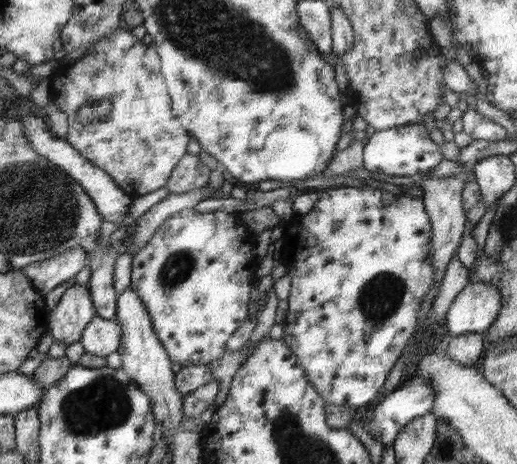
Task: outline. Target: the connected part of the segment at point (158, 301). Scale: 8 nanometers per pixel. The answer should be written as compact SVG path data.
M183 209L183 211L179 211L179 213L168 217L165 222L163 222L163 225L159 226L158 231L151 236L151 239L145 244L145 247L132 257L131 288L139 294L139 298L143 300L147 311L150 312L155 333L158 335L158 339L162 340L162 344L166 352L169 353L169 357L172 361L179 362L182 367L200 364L206 365L209 364L210 361L221 358L225 354L227 340L233 336L233 333L235 333L235 330L239 328L241 323L245 323L245 321L248 320L249 311L247 311L247 305L249 305L249 301L251 301L253 281L259 280L256 271L263 262L259 261L257 257L243 257L243 253L241 253L241 247L243 247L243 245L249 245L249 247L251 247L253 234L254 232L249 231L241 221L237 221L237 217L233 217L233 214L225 213L225 211L217 210L209 213L201 213L195 209Z

